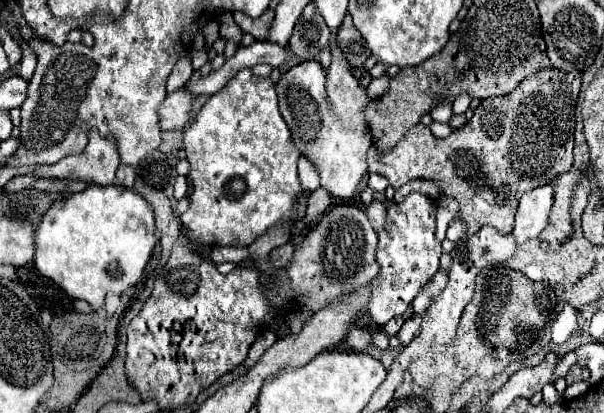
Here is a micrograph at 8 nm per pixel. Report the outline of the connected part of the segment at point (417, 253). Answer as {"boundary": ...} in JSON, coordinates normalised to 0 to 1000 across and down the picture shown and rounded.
{"boundary":[[[680,465],[667,489],[641,504],[637,547],[627,562],[627,596],[621,615],[631,654],[614,678],[611,760],[621,785],[637,789],[651,765],[664,765],[680,741],[680,726],[700,688],[727,654],[730,586],[720,576],[720,518],[724,489],[697,465]]]}

